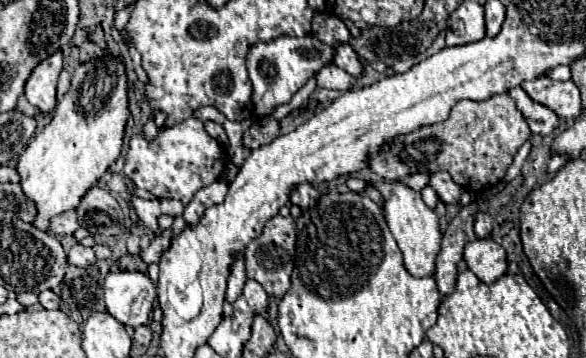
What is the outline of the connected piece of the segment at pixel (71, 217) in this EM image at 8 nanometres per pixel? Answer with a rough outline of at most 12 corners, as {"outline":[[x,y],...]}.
{"outline":[[76,210],[60,214],[52,224],[54,234],[74,234],[80,224]]}

